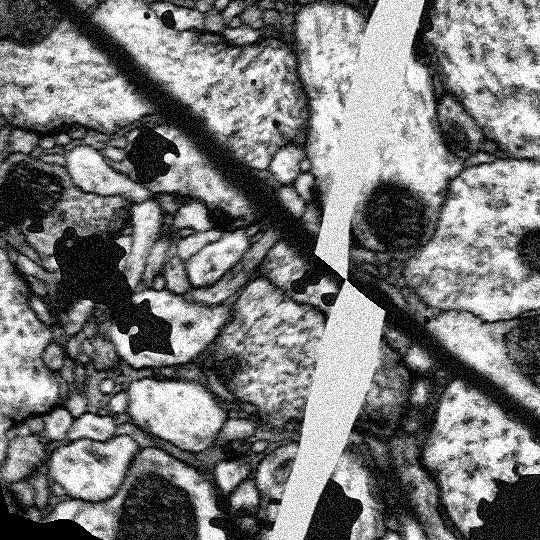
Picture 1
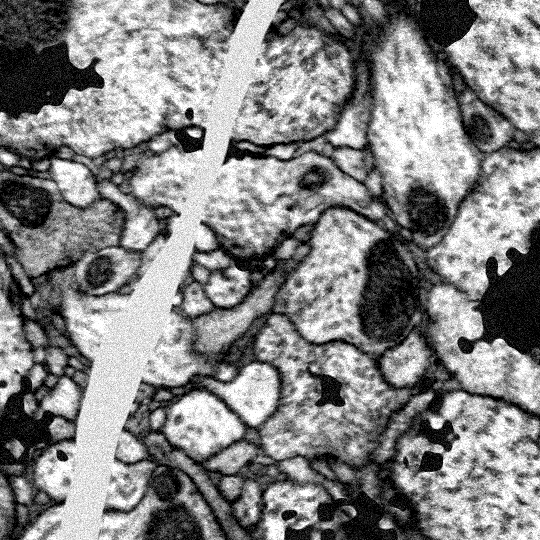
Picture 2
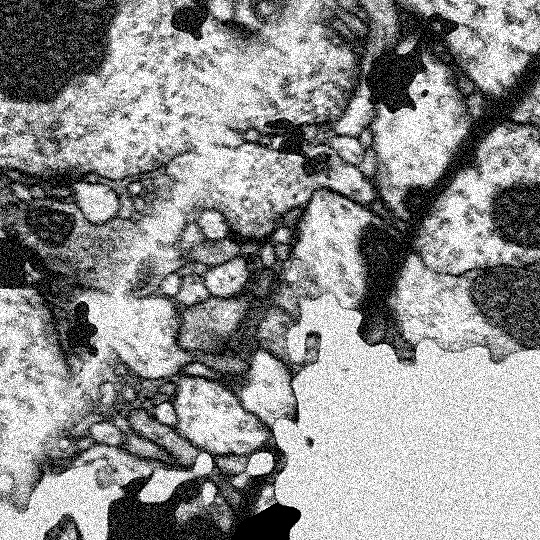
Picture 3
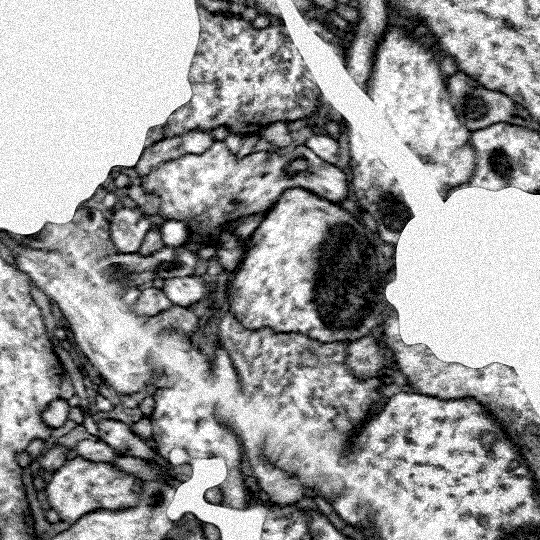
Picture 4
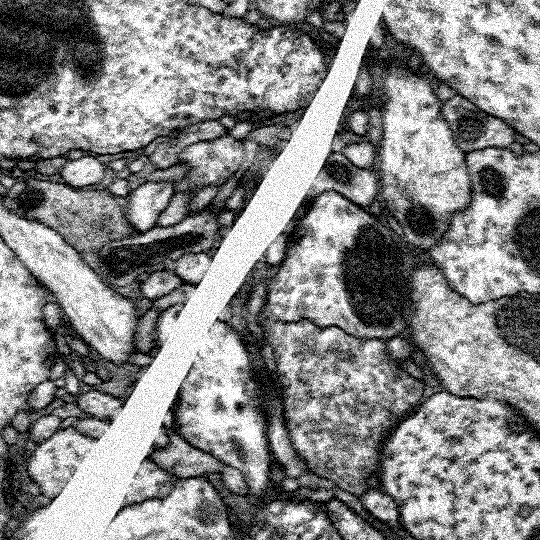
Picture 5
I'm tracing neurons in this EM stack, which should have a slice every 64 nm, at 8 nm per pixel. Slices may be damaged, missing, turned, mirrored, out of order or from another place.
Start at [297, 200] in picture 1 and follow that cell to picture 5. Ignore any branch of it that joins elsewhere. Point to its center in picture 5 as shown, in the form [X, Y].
[364, 156]

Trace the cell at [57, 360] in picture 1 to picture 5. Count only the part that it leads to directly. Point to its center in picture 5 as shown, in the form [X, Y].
[39, 398]

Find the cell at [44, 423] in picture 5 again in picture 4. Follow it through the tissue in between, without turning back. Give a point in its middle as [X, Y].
[58, 457]

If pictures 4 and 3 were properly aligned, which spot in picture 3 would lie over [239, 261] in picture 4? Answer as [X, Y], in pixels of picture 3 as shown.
[281, 247]

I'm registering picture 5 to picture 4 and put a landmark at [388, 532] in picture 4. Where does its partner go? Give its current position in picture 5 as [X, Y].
[413, 523]

